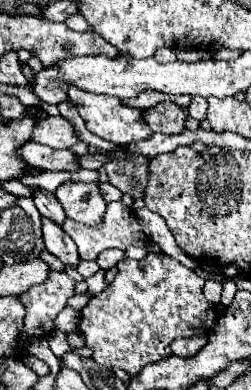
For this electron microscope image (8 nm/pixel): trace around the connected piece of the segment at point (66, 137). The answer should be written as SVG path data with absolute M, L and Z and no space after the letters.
M61 115L37 119L35 129L31 133L31 141L47 145L51 149L69 149L77 143L77 139L73 137L73 127Z

